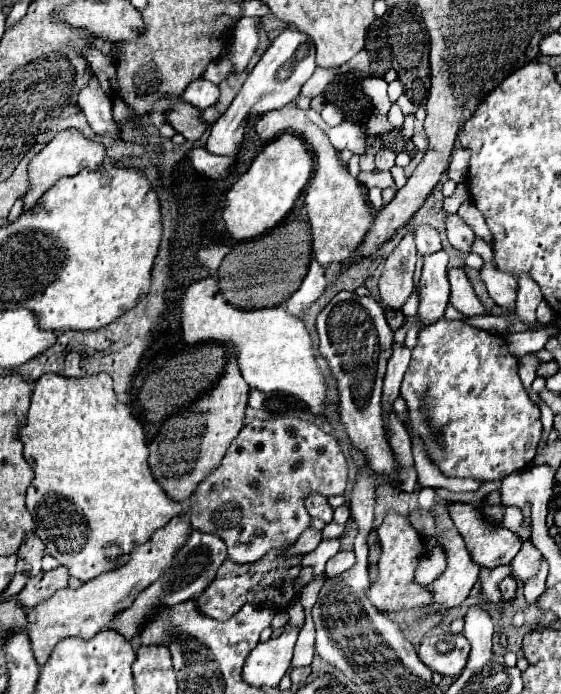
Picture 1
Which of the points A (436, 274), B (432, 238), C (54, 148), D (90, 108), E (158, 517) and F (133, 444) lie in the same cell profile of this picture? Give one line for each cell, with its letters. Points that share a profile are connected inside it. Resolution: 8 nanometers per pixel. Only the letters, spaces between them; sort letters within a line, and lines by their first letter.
A
B
C
D
E F

